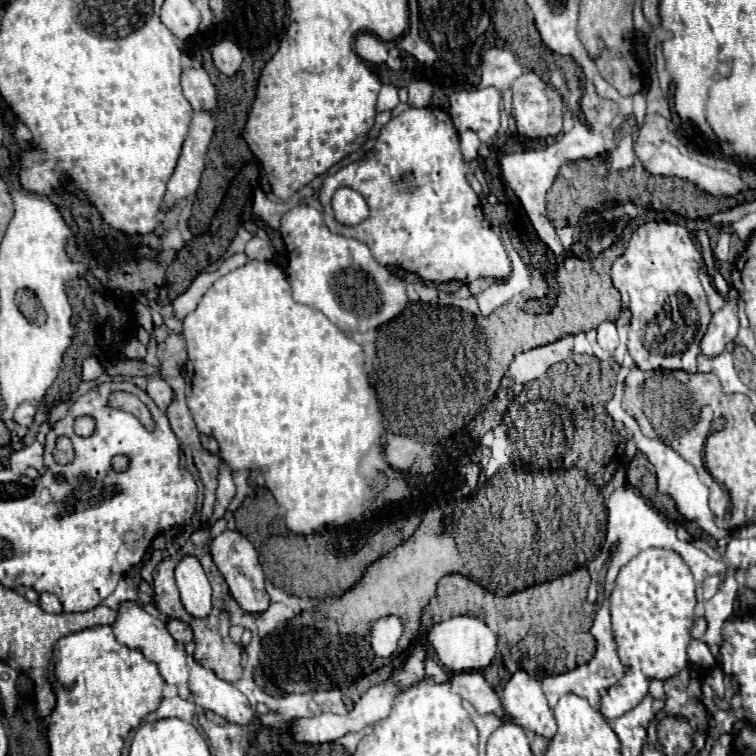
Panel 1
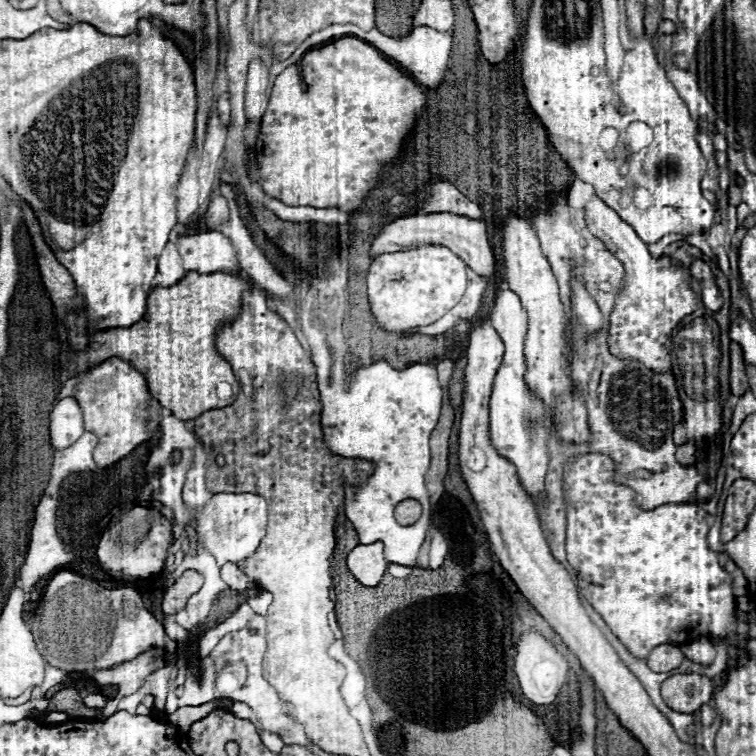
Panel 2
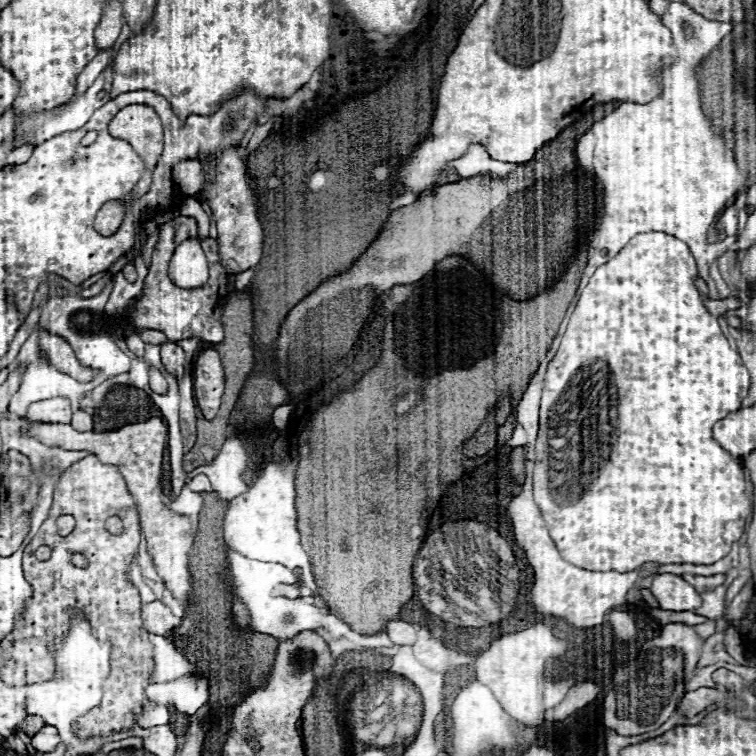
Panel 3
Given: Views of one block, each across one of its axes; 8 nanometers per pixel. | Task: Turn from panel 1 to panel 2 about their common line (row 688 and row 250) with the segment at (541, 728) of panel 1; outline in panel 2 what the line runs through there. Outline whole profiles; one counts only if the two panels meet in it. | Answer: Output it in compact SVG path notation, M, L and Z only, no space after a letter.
M508 212L506 222L504 222L504 258L506 258L506 276L508 276L508 284L510 288L520 296L526 312L528 312L528 334L526 334L526 342L524 342L524 356L526 356L526 380L528 380L528 388L532 388L532 392L536 392L544 404L548 404L550 408L550 420L546 422L548 426L552 426L554 422L558 422L558 430L560 436L568 442L588 442L592 436L588 432L588 420L586 420L586 408L580 400L578 394L570 392L570 376L568 376L568 348L566 348L566 340L564 340L564 328L566 328L566 316L564 316L564 308L558 296L558 282L552 274L552 268L546 260L546 256L540 250L540 240L536 236L536 232L532 230L532 224L526 216L518 216L518 212Z

